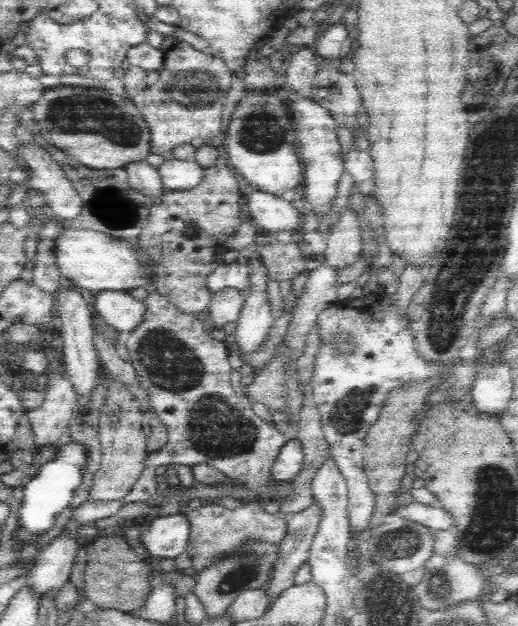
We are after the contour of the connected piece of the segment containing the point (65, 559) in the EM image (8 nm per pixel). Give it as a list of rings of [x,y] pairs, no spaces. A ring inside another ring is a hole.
[[[66,526],[65,530],[52,539],[36,557],[29,580],[32,593],[39,596],[40,600],[46,597],[48,592],[58,591],[69,582],[74,558],[80,549],[77,528],[83,526]]]

